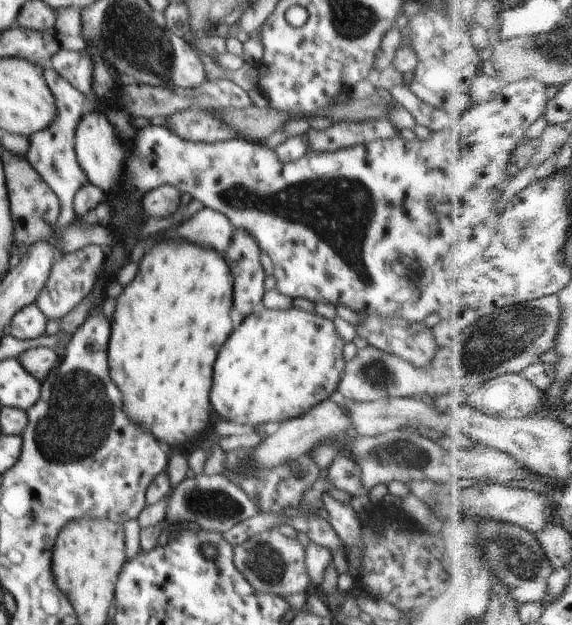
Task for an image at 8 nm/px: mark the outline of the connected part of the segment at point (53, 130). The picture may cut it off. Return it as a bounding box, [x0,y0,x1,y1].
[25,66,88,237]

